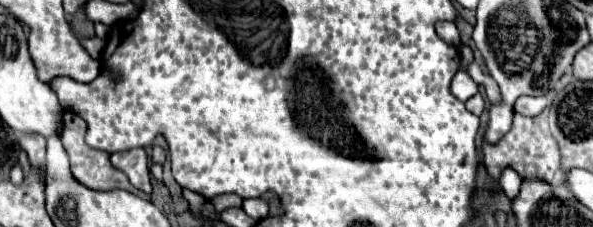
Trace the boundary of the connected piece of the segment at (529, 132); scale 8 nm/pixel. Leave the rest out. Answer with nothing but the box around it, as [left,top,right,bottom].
[483,113,559,191]

